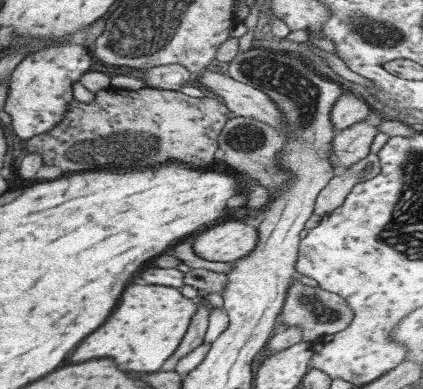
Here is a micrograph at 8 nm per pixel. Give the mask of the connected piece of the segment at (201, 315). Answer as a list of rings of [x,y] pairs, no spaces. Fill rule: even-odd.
[[[198,299],[196,302],[198,304],[196,314],[192,316],[190,328],[188,328],[188,332],[186,332],[186,336],[184,336],[182,344],[180,344],[180,346],[178,346],[178,350],[176,350],[176,352],[170,356],[170,360],[166,360],[166,364],[160,368],[160,372],[174,371],[182,356],[190,354],[194,348],[198,348],[200,344],[203,344],[204,336],[209,324],[208,316],[210,307]]]

